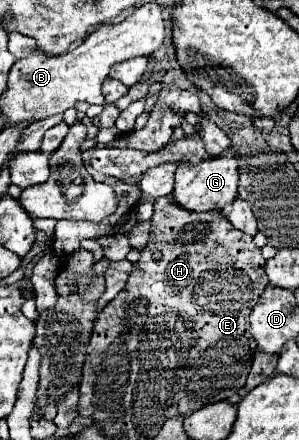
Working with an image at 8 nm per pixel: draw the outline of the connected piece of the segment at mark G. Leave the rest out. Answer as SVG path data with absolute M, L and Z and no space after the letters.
M228 149L222 157L200 161L198 165L182 163L176 171L176 185L172 199L188 211L222 211L238 197L238 155Z

